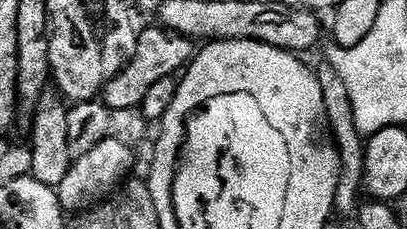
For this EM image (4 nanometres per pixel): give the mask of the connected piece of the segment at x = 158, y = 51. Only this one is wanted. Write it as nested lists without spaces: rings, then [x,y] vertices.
[[[161,24],[153,25],[139,33],[134,59],[104,87],[104,101],[111,111],[141,107],[144,96],[148,96],[148,92],[157,82],[173,78],[179,72],[185,71],[196,53],[195,43],[191,39],[174,30],[167,30]]]

